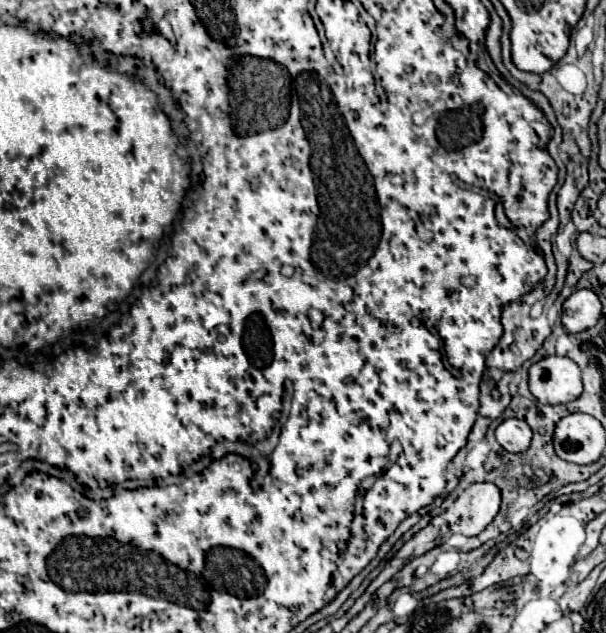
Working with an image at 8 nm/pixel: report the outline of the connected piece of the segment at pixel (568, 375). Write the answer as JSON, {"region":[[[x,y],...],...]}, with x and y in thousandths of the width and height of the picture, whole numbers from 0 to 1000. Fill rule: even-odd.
{"region":[[[896,566],[873,581],[873,616],[893,638],[936,638],[962,619],[959,585],[942,566]]]}

